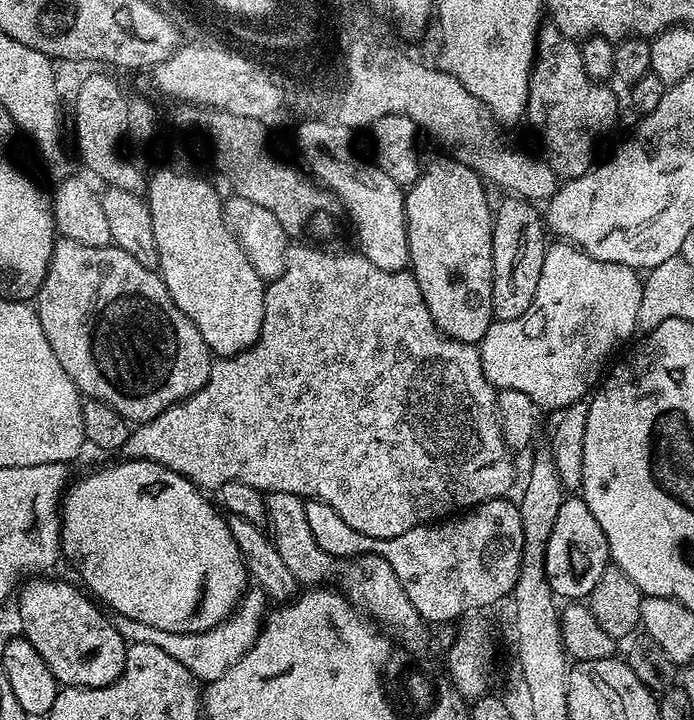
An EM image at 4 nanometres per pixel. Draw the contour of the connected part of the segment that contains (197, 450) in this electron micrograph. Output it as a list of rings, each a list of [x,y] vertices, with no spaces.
[[[293,243],[286,254],[286,270],[264,289],[264,317],[260,337],[245,352],[217,359],[202,390],[170,406],[158,414],[158,418],[133,427],[119,455],[125,460],[152,460],[184,476],[201,490],[219,490],[226,482],[241,480],[265,494],[285,492],[303,496],[308,502],[317,500],[333,508],[346,527],[372,540],[383,542],[398,538],[398,534],[406,534],[406,530],[414,530],[414,526],[419,524],[440,522],[457,510],[467,510],[485,504],[488,500],[499,500],[509,495],[508,491],[516,480],[516,468],[506,454],[508,452],[496,408],[497,395],[497,389],[493,388],[482,368],[479,347],[451,340],[440,331],[434,318],[430,318],[422,290],[411,271],[378,270],[378,266],[359,254],[335,256],[332,252],[311,248],[308,244]]]

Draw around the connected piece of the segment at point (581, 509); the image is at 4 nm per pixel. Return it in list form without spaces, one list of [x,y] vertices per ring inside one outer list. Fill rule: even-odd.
[[[582,498],[565,499],[558,510],[558,518],[554,522],[554,530],[546,546],[544,570],[553,593],[568,602],[583,601],[598,583],[598,578],[610,566],[608,539],[602,534],[602,526],[598,526],[598,518],[590,514],[590,506]]]

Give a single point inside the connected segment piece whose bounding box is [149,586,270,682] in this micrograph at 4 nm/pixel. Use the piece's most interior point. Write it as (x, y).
(208, 655)

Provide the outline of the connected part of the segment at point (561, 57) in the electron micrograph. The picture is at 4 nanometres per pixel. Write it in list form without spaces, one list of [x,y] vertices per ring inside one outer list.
[[[544,26],[536,41],[536,62],[532,65],[532,77],[528,83],[528,102],[526,120],[540,128],[540,140],[544,143],[543,159],[547,160],[550,170],[561,181],[573,180],[586,174],[597,163],[596,151],[600,148],[604,136],[608,136],[618,124],[617,93],[607,83],[592,80],[582,66],[580,44],[559,32],[554,26]]]

